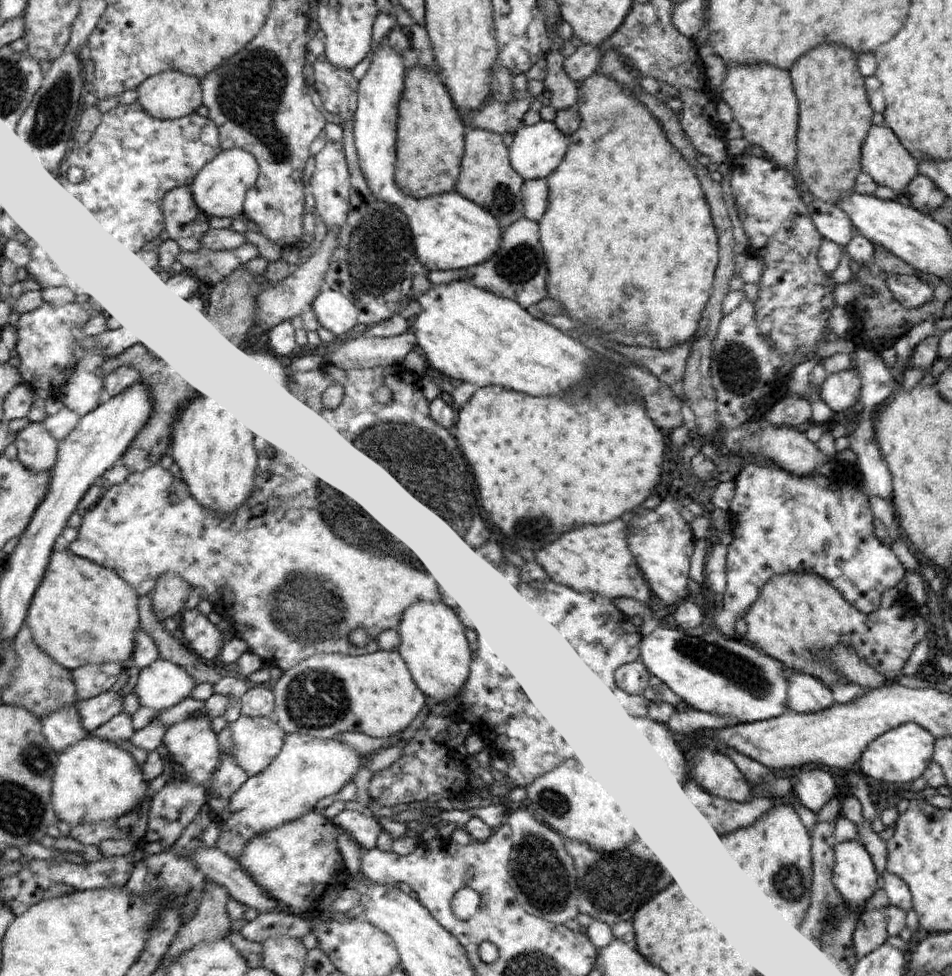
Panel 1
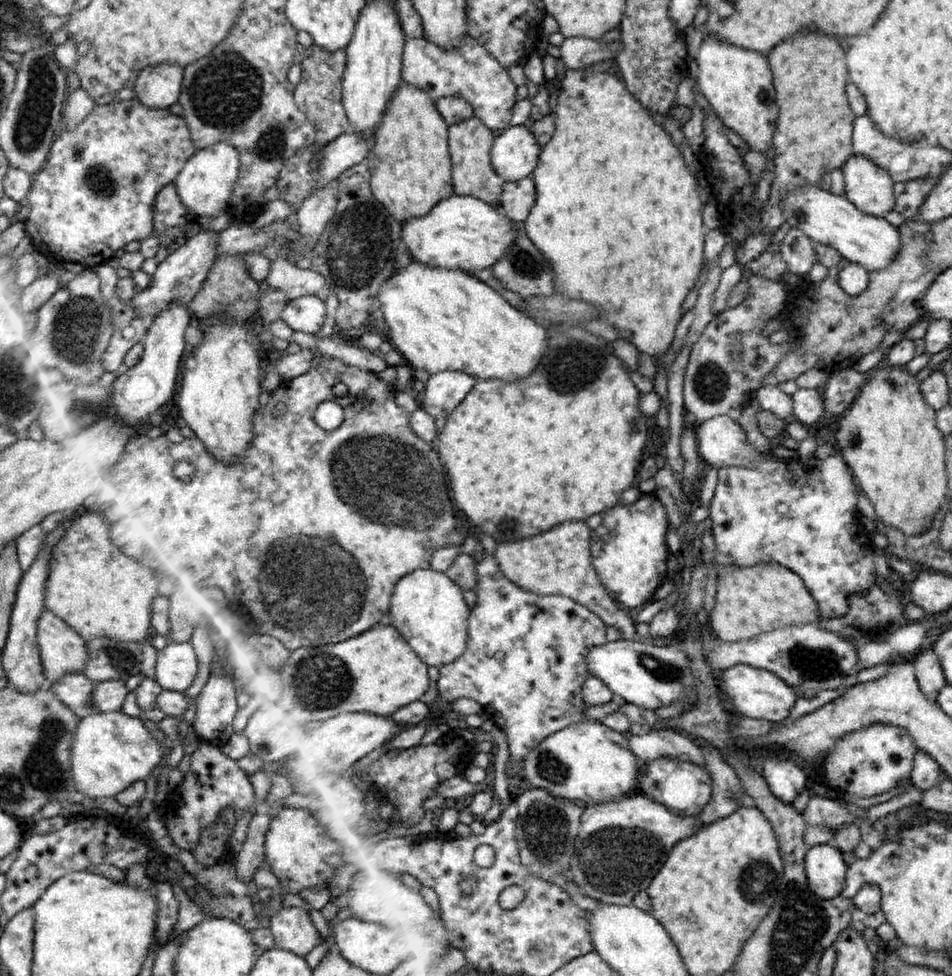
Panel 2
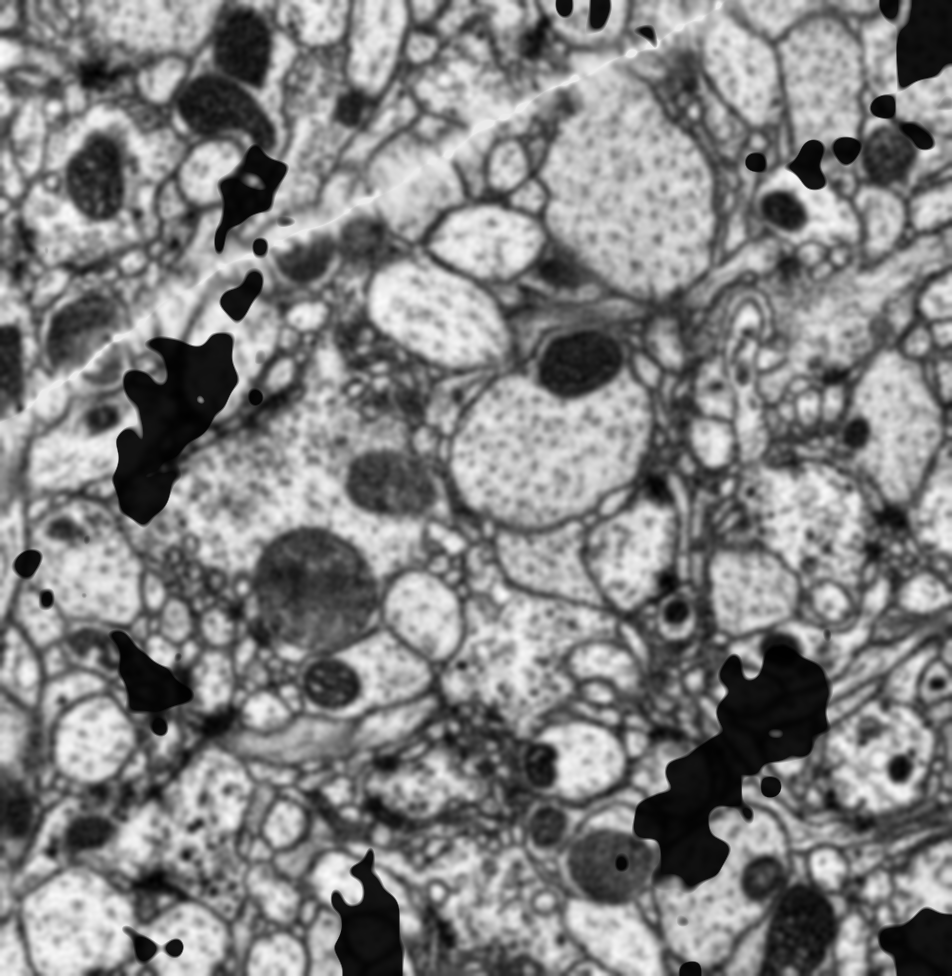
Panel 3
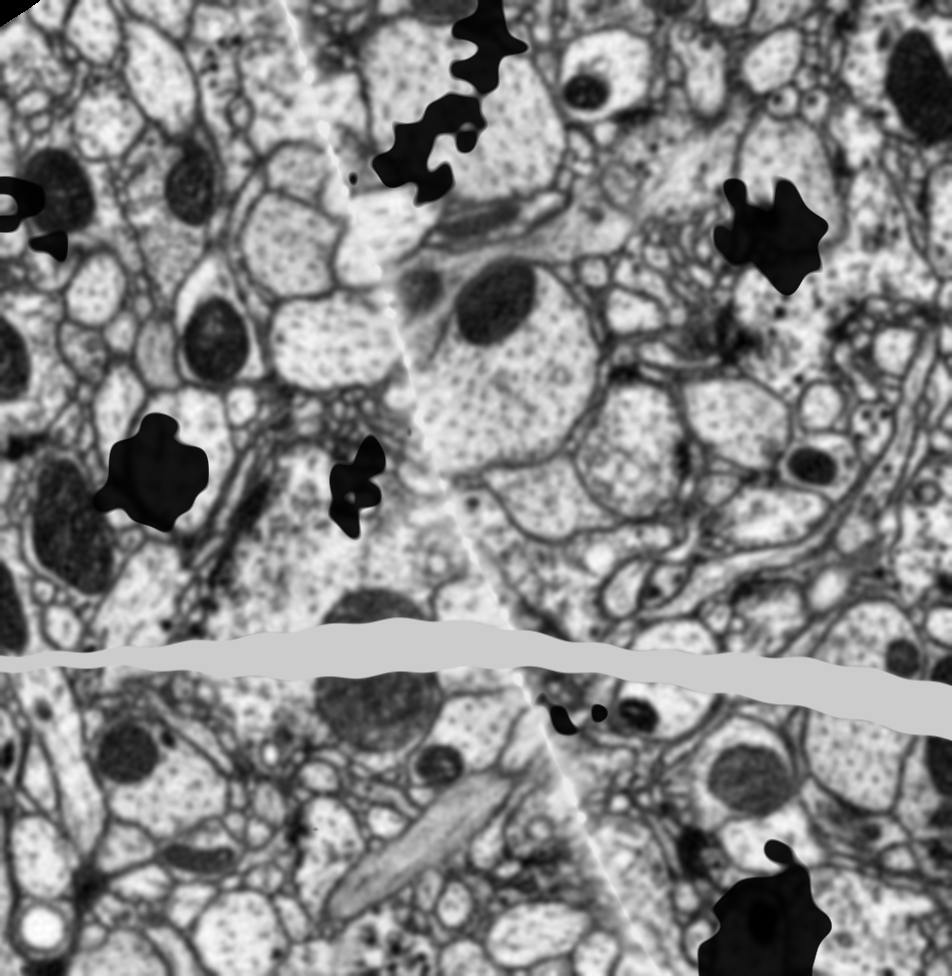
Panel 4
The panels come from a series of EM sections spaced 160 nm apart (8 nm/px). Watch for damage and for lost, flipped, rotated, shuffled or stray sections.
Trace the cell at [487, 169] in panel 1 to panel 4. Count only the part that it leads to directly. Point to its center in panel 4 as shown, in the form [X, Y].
[296, 170]

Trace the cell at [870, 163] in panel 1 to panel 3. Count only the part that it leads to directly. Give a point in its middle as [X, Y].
[885, 215]

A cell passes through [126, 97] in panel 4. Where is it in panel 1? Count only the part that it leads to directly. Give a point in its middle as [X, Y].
[346, 10]

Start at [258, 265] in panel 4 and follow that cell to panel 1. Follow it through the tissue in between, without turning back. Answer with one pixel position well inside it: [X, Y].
[430, 133]

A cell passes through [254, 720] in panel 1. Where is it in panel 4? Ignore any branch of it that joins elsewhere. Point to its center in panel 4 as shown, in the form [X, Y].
[387, 824]

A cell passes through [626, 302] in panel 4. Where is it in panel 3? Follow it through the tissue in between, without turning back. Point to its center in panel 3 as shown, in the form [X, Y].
[713, 441]

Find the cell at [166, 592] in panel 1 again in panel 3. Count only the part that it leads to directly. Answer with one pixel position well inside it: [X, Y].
[178, 622]

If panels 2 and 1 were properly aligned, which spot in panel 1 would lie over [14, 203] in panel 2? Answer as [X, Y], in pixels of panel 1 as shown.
[0, 230]

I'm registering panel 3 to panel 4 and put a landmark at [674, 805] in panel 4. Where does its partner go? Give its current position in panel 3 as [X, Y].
[513, 853]

